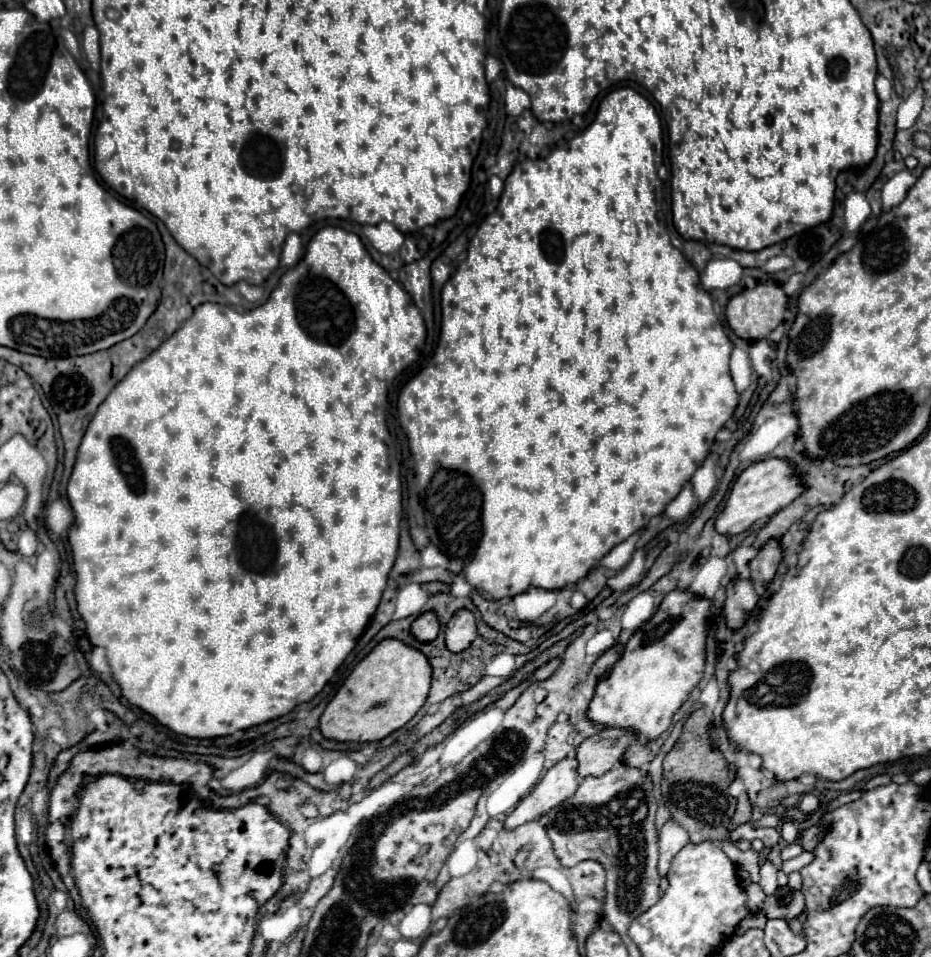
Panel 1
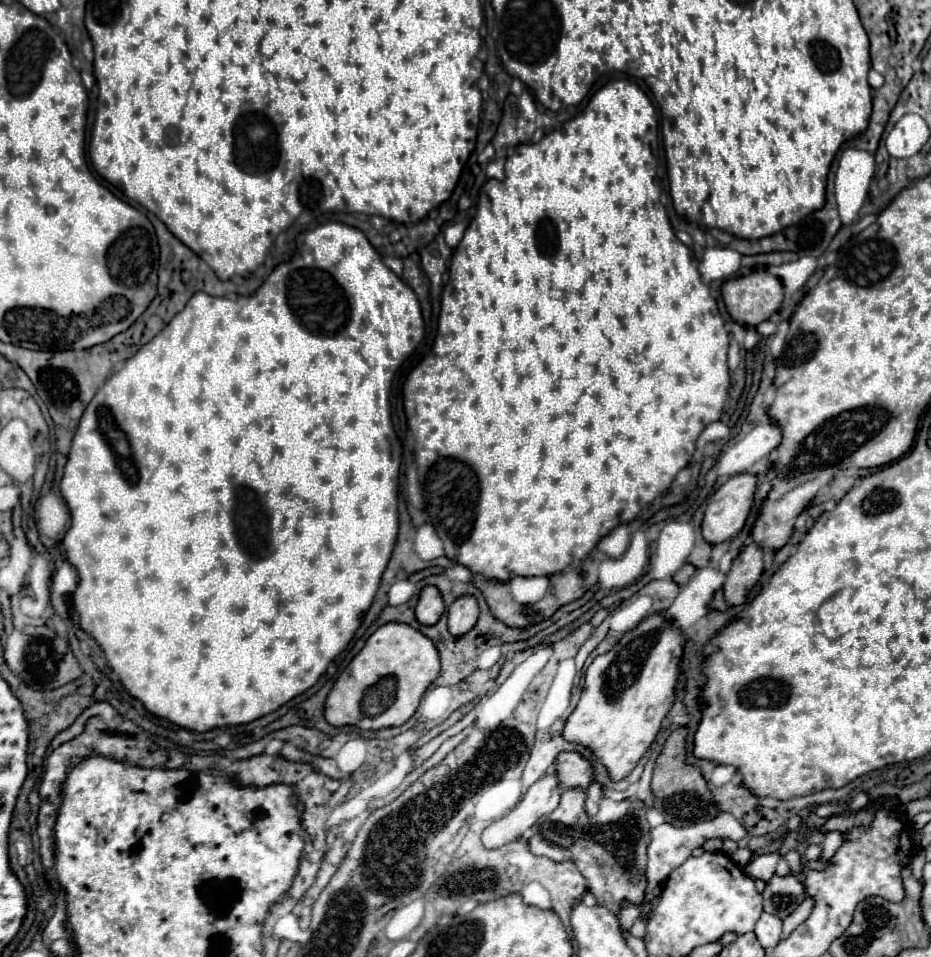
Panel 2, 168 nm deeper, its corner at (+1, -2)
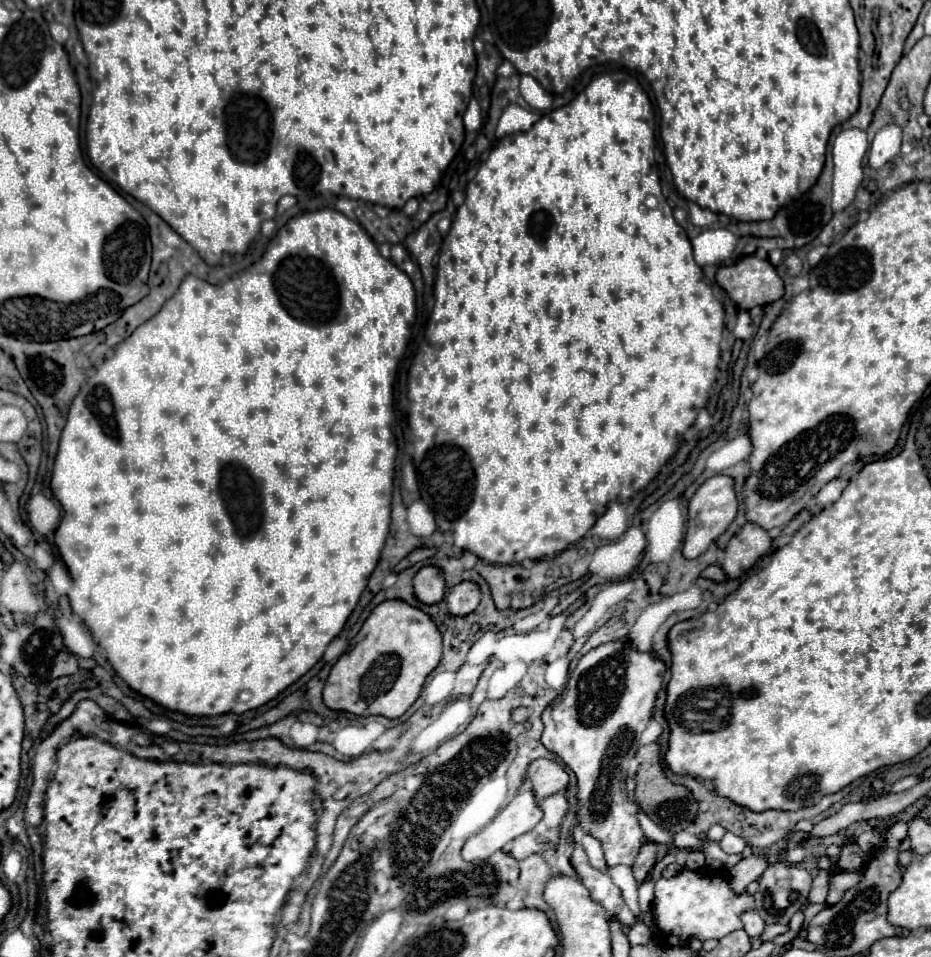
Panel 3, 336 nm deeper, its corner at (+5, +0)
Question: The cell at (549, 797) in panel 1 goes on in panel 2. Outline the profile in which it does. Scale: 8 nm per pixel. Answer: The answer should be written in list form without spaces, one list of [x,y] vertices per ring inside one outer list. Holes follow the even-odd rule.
[[[554,772],[542,776],[538,782],[534,782],[528,792],[524,794],[524,798],[520,800],[520,804],[506,814],[504,818],[492,822],[484,834],[482,834],[482,842],[486,848],[500,848],[516,838],[520,838],[528,828],[532,828],[536,824],[536,820],[544,814],[550,814],[552,810],[556,810],[556,806],[560,804],[560,784]]]

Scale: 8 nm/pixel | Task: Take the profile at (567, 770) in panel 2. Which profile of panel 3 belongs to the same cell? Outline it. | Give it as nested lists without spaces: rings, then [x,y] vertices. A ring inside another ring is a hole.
[[[534,760],[526,770],[526,780],[532,784],[532,792],[536,800],[562,792],[568,786],[566,770],[552,760]]]

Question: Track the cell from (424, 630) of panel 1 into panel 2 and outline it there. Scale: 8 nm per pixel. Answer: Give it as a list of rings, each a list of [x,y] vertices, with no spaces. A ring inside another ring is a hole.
[[[426,586],[420,592],[420,600],[416,606],[416,618],[420,624],[424,626],[434,626],[438,622],[438,618],[444,612],[444,602],[440,592],[434,586]]]

